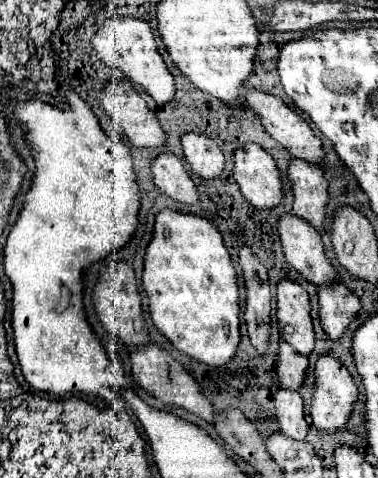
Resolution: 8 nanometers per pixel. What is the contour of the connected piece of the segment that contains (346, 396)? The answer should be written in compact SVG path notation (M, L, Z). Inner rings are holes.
M322 354L322 356L318 356L316 366L314 366L314 378L316 378L314 386L312 386L314 398L312 398L312 404L310 404L312 424L320 432L342 430L346 426L346 422L348 422L352 404L358 398L358 390L356 390L356 384L352 380L350 372L346 370L346 366L338 358L332 358L330 354Z

